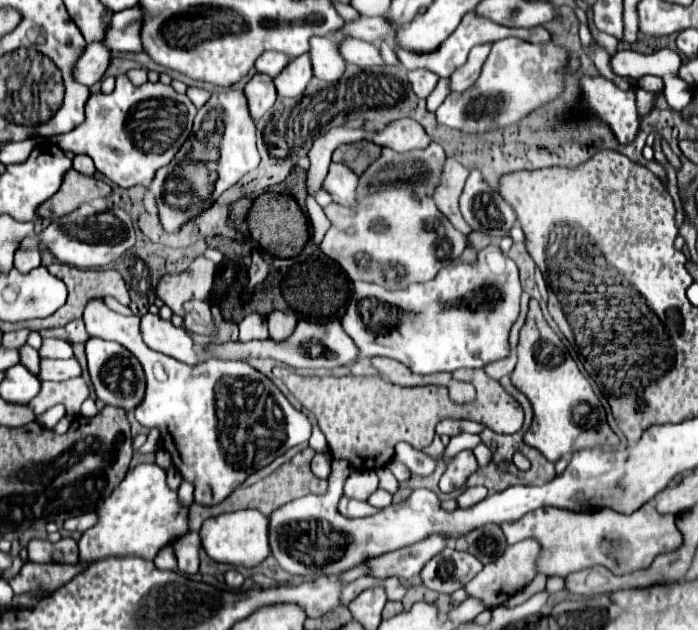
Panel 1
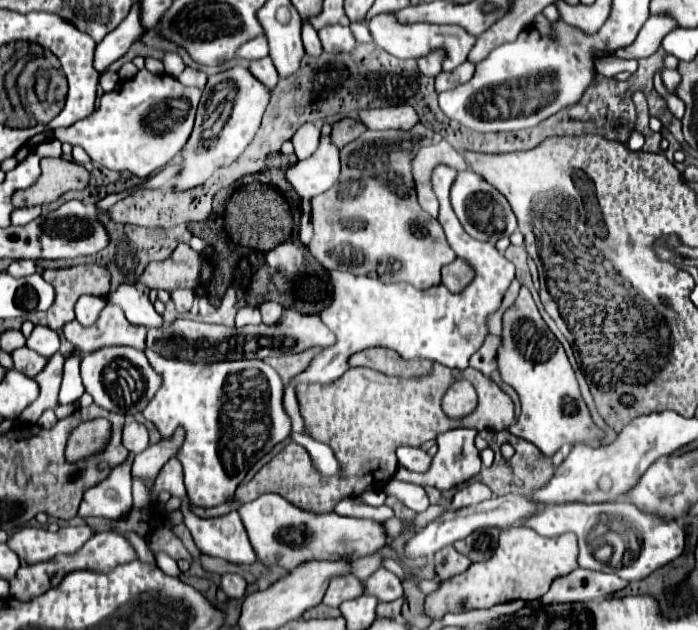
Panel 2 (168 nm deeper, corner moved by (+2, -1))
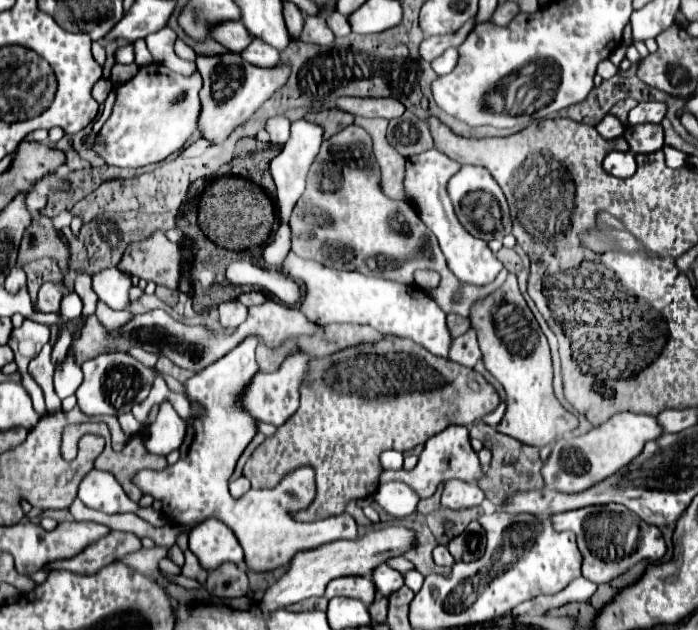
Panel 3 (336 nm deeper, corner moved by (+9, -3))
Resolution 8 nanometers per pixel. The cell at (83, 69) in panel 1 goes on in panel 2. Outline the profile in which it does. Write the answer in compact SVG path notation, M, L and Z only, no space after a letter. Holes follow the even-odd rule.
M133 3L131 13L95 47L93 67L97 73L103 73L113 61L123 57L127 49L143 35L141 25L137 25L137 3Z

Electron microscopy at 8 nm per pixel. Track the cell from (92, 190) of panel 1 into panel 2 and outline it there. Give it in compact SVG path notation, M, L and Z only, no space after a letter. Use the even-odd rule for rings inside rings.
M45 159L41 161L41 181L33 185L33 189L25 189L25 193L13 195L13 205L35 207L49 205L57 201L67 191L83 191L91 183L91 175L83 165L65 161L65 159Z

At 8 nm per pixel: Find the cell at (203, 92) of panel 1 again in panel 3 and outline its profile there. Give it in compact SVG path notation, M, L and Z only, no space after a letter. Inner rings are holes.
M162 27L160 31L146 37L146 45L148 45L148 51L154 57L154 61L166 63L166 67L170 67L176 73L190 75L190 71L196 71L196 65L192 61L180 59L174 53L174 41L176 41L176 33L170 27Z

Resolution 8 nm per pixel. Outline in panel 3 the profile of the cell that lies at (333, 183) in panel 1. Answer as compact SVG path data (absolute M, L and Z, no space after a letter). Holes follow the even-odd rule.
M298 119L290 127L290 139L284 143L282 151L272 159L270 171L272 171L272 177L274 177L276 189L278 189L278 193L276 193L278 203L276 205L278 205L278 219L280 221L288 221L296 199L302 195L302 191L306 187L306 175L308 175L310 163L314 163L320 143L322 143L322 127L318 127L310 121Z

